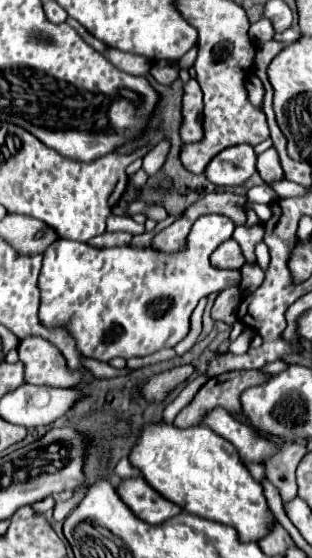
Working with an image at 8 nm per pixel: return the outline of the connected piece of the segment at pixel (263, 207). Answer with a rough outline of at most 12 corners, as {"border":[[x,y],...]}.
{"border":[[247,202],[244,208],[255,210],[261,223],[272,217],[267,204]]}

